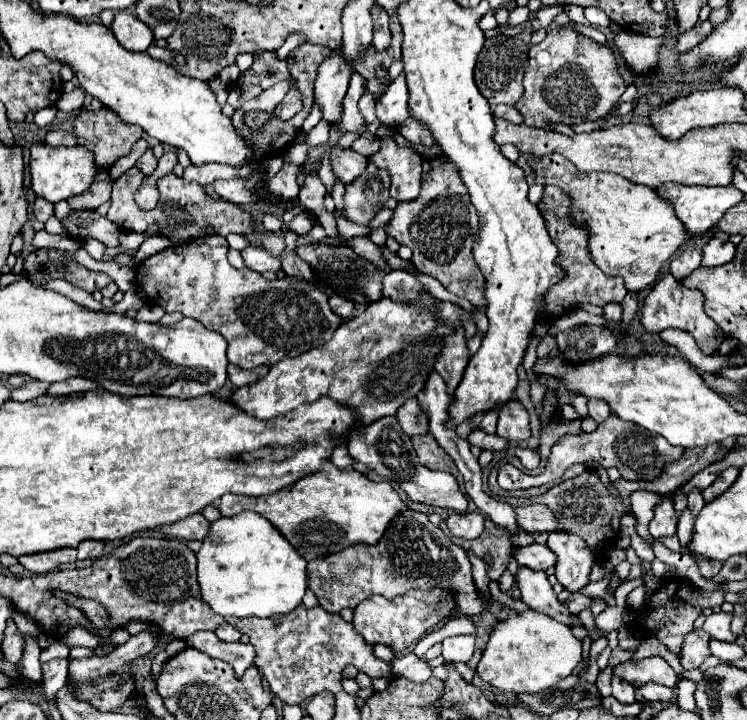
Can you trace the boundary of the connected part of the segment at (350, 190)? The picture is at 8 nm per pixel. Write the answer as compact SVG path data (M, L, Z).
M368 162L364 174L346 186L344 194L346 216L356 224L368 226L374 214L382 210L382 198L388 194L388 188L390 172L376 168L374 162Z

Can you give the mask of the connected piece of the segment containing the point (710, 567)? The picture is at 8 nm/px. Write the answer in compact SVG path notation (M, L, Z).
M700 558L698 560L698 568L700 568L700 574L704 576L704 578L714 578L718 572L720 572L720 568L722 568L722 564L720 562L716 562L716 560L706 560L706 558Z

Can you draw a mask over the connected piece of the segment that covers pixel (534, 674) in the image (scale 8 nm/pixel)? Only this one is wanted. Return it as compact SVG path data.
M526 610L520 614L510 614L506 620L494 624L476 672L484 682L502 692L534 694L548 690L570 676L580 660L582 644L570 628L564 628L564 624L552 620L548 614Z

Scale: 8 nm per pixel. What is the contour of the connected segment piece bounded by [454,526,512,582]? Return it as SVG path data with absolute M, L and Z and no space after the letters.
M486 526L484 534L478 536L478 540L454 540L456 544L460 544L464 550L472 550L476 556L484 556L486 552L492 554L494 564L488 570L490 580L500 580L500 576L504 574L504 570L508 568L510 562L510 532L502 530L498 526Z

